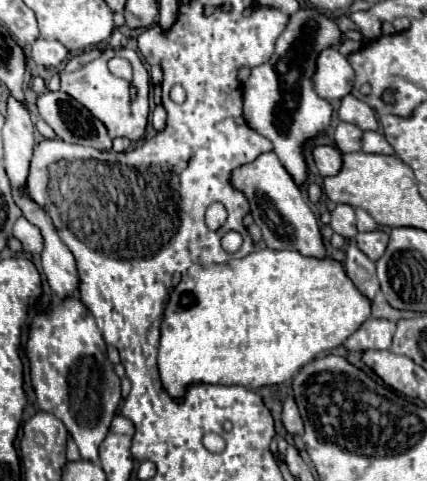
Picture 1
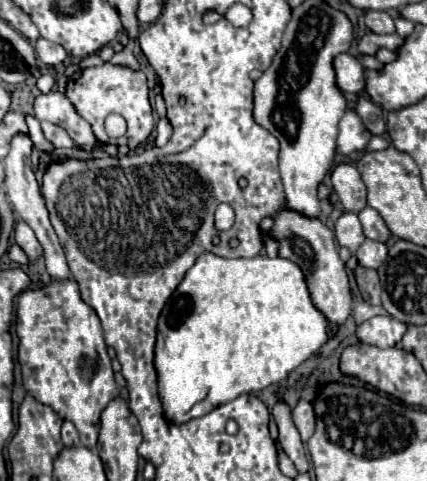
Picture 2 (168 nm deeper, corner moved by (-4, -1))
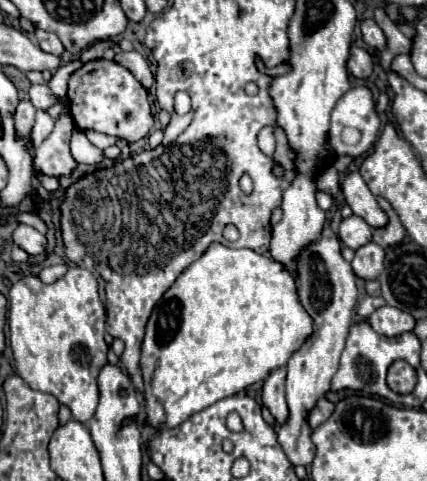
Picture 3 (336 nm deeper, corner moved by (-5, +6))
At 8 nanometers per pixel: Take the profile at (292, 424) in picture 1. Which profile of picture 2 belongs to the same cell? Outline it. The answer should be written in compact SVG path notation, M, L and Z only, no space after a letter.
M299 400L297 406L293 408L293 422L301 434L301 440L307 442L315 430L315 414L313 414L313 406L305 400Z

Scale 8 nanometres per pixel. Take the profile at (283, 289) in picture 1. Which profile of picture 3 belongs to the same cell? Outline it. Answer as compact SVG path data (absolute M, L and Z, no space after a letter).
M212 243L198 261L178 275L174 287L162 295L146 323L140 357L140 373L144 379L142 425L172 429L212 403L266 379L270 371L286 365L310 333L312 319L298 301L296 281L280 263L252 249L230 249Z

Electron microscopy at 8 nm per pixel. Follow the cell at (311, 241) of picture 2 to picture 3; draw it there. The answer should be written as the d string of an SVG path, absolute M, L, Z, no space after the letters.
M324 227L324 235L318 243L308 245L298 257L298 277L296 277L300 305L312 317L314 327L312 335L304 341L304 345L290 357L288 361L288 377L286 377L286 403L288 403L288 419L282 423L278 431L278 443L282 445L286 457L292 465L310 465L314 459L314 443L310 439L312 429L308 425L308 413L312 405L330 389L330 381L338 369L338 359L344 349L344 341L348 337L348 329L352 325L352 315L356 307L356 275L350 263L344 261L340 253L340 241L330 227Z

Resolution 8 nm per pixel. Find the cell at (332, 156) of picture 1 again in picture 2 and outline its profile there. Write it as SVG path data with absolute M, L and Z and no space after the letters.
M337 164L331 170L331 184L335 192L339 194L339 200L347 212L359 212L367 206L365 200L365 184L357 172L355 166L351 164Z

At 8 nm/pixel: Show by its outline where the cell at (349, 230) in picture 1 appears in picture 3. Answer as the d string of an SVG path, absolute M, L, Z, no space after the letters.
M352 215L340 223L338 237L346 247L358 249L358 247L366 245L368 241L372 241L372 227L364 219Z

